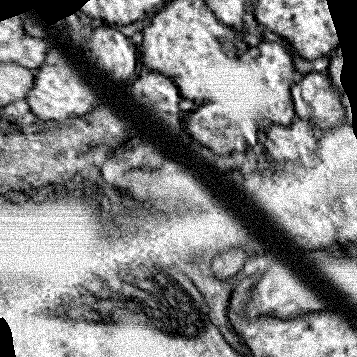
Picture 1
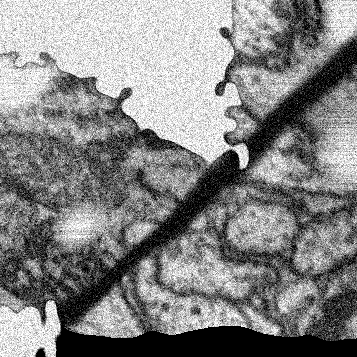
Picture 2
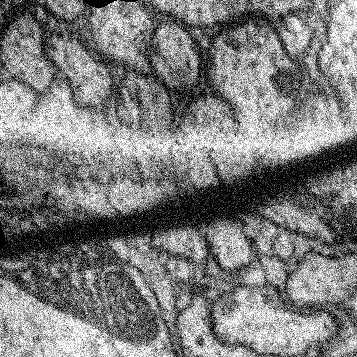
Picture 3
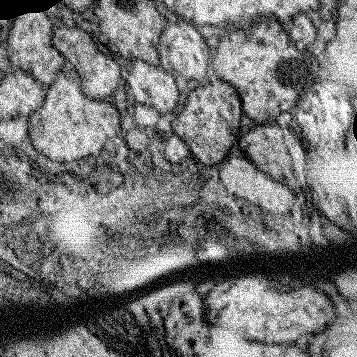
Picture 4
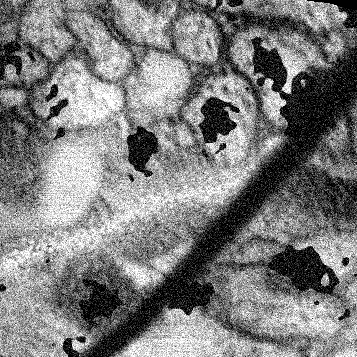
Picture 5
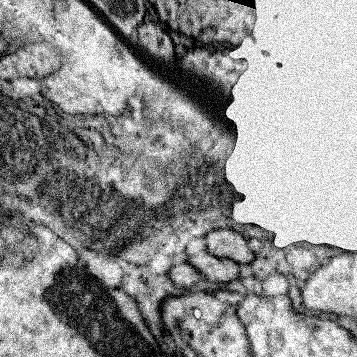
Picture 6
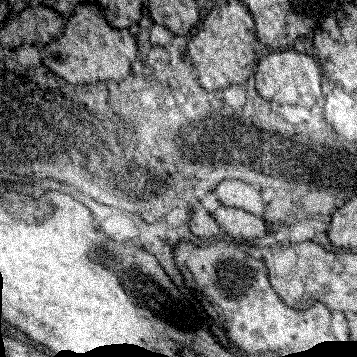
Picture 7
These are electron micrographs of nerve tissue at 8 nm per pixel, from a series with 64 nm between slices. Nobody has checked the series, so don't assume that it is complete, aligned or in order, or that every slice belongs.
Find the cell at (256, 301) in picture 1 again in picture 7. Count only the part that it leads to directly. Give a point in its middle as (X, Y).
(344, 281)

